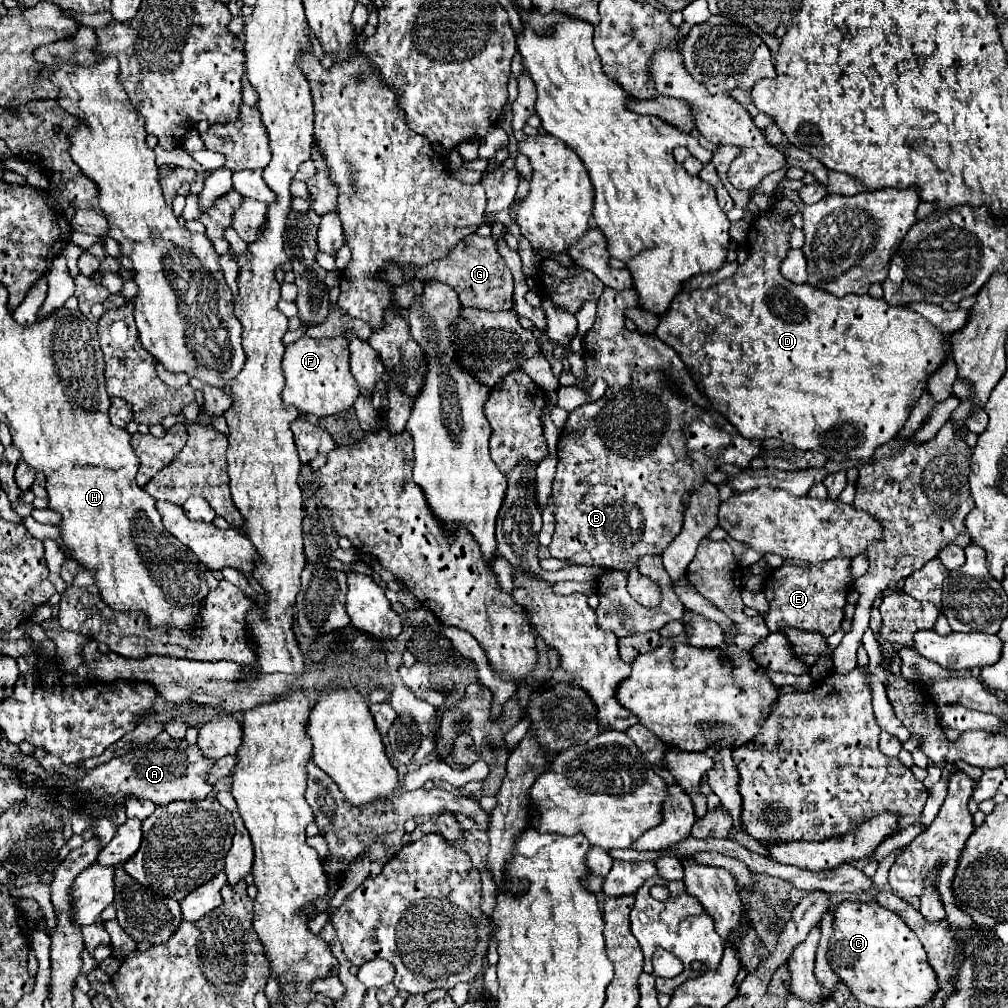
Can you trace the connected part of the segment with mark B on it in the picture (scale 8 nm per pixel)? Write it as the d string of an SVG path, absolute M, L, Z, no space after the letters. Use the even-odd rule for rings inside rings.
M604 288L598 300L598 314L596 322L584 336L584 362L588 380L582 388L592 386L598 378L608 382L606 394L596 402L586 402L578 410L568 414L564 430L558 440L558 470L552 482L552 496L554 496L554 516L556 516L556 530L550 544L550 554L554 558L566 558L572 564L586 564L586 566L604 566L606 569L626 570L628 572L627 590L632 598L646 607L659 605L662 594L659 586L650 578L641 576L638 571L638 560L646 554L662 554L662 550L680 534L682 530L682 496L686 492L696 492L706 474L714 468L728 462L726 454L730 452L730 462L746 468L748 462L758 456L758 444L754 440L742 440L738 430L726 422L722 414L718 414L704 396L698 394L692 384L688 386L684 380L686 368L680 356L658 340L652 334L628 332L624 324L624 312L637 307L639 303L636 290L614 290ZM678 386L678 392L672 388ZM702 418L708 424L718 424L718 428L730 428L734 432L732 444L726 448L718 448L714 452L698 450L686 452L684 444L686 438L682 436L682 428L686 422Z

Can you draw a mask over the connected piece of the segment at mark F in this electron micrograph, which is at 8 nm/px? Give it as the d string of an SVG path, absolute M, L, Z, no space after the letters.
M302 336L286 346L282 370L286 374L286 386L282 400L292 404L302 414L314 414L318 418L332 416L348 410L360 394L358 382L350 372L350 350L344 336L338 338L310 338Z

